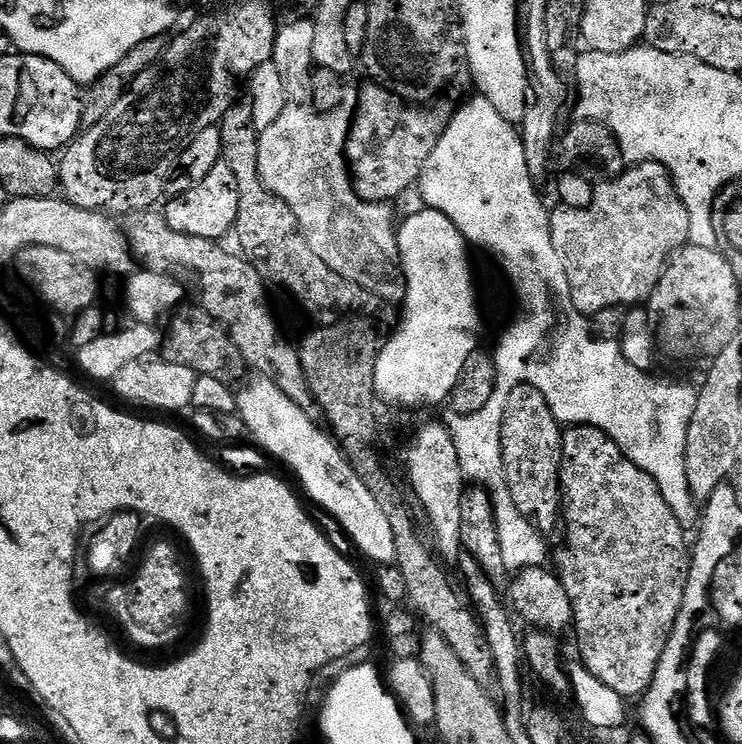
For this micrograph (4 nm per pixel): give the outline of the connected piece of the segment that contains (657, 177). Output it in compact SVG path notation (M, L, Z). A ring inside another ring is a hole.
M658 162L625 167L619 176L613 176L595 185L590 206L585 208L557 207L548 225L555 259L560 260L568 275L572 290L572 308L577 313L604 312L619 304L636 304L651 297L662 276L669 256L688 240L688 215L672 185L672 175Z

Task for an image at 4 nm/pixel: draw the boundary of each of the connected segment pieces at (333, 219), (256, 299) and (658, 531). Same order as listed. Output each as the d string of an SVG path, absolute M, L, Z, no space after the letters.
M341 95L340 105L324 111L313 110L307 103L296 104L289 102L282 110L278 122L270 126L265 132L259 133L258 142L258 174L265 184L271 186L272 193L294 214L305 240L308 241L310 250L322 262L334 270L342 278L350 282L359 280L361 290L369 292L375 288L374 295L379 296L384 302L396 300L403 301L404 279L397 279L396 268L400 265L400 248L396 245L397 225L392 225L392 212L387 203L371 204L369 200L361 200L350 180L350 168L346 163L346 141L348 131L352 128L352 118L356 115L355 95Z
M159 211L131 213L132 225L126 231L126 240L132 250L132 255L140 260L149 272L179 278L196 287L199 307L203 308L220 324L227 328L234 346L240 352L245 365L252 368L265 380L272 380L290 402L302 409L313 407L310 386L307 385L306 374L299 362L297 345L288 341L282 325L276 321L272 308L268 305L269 289L264 279L254 270L254 266L235 251L227 252L223 243L194 238L178 234L170 230Z
M577 424L564 432L560 502L564 548L557 552L555 549L554 568L566 594L570 594L576 644L580 647L579 663L620 696L643 697L652 685L652 675L682 610L690 563L690 540L684 537L686 529L674 518L674 510L666 506L658 482L630 462L628 455L606 433L588 424Z

